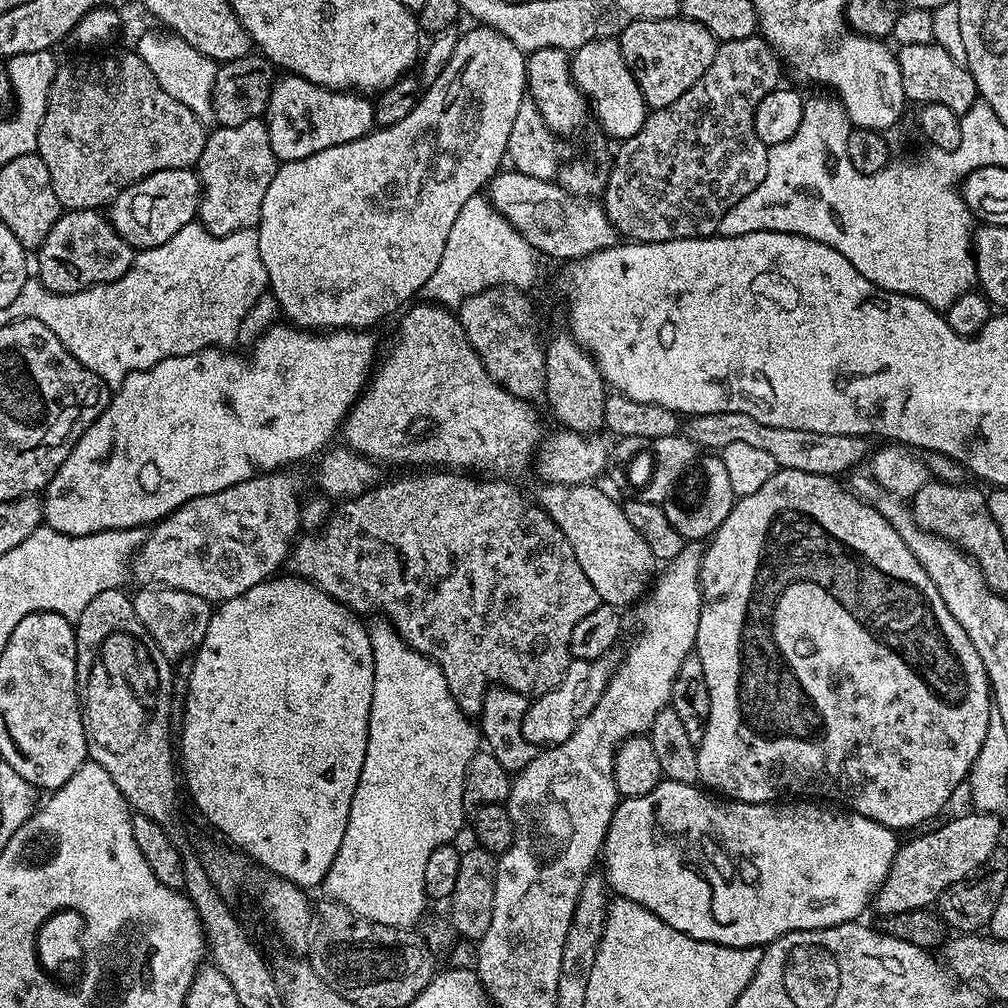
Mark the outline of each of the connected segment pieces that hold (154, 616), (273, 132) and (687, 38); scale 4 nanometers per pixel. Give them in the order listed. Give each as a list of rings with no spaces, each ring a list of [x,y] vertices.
[[[144,586],[139,591],[140,593],[132,596],[134,614],[138,614],[138,622],[146,626],[148,636],[154,638],[158,650],[162,650],[162,654],[170,662],[177,662],[183,656],[191,657],[199,648],[202,638],[206,638],[206,630],[214,611],[213,605],[198,598],[198,594],[190,594],[186,590]]]
[[[284,74],[273,83],[266,123],[277,161],[308,160],[330,146],[367,136],[376,124],[376,109],[367,95],[352,90],[323,88],[306,78]]]
[[[680,16],[662,18],[654,22],[630,22],[630,26],[626,26],[626,30],[622,30],[618,34],[618,39],[622,58],[626,58],[626,66],[630,66],[630,70],[642,90],[642,98],[652,110],[670,106],[670,102],[682,98],[682,94],[686,94],[686,90],[690,90],[690,86],[694,86],[694,82],[698,82],[698,78],[702,78],[702,74],[706,74],[710,62],[714,62],[718,43],[716,37],[710,34],[710,30],[706,30],[706,26]]]

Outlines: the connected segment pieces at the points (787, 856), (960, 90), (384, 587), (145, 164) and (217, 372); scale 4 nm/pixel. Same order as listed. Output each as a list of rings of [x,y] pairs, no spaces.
[[[661,779],[656,789],[650,790],[650,794],[646,794],[643,798],[624,798],[619,801],[602,849],[602,864],[604,860],[602,875],[607,880],[609,889],[617,897],[644,904],[646,910],[658,914],[658,918],[662,918],[662,922],[674,926],[682,934],[693,936],[695,940],[709,940],[712,944],[725,944],[731,948],[760,948],[774,943],[787,932],[851,924],[863,917],[860,915],[863,914],[863,908],[867,904],[869,907],[873,903],[880,883],[884,881],[890,870],[894,855],[893,833],[885,830],[881,824],[875,824],[870,818],[855,814],[835,816],[828,809],[831,807],[828,806],[820,806],[824,808],[785,808],[783,805],[785,803],[782,802],[773,803],[771,806],[749,806],[743,804],[741,800],[727,798],[719,800],[715,795],[709,795],[707,791],[695,792],[696,790],[698,790],[696,784],[674,784],[666,779]]]
[[[939,42],[930,44],[901,44],[896,52],[898,70],[902,74],[905,97],[916,106],[937,104],[950,106],[957,114],[971,110],[978,103],[974,78],[959,59],[956,60]]]
[[[452,470],[425,472],[428,472],[425,476],[406,476],[402,480],[392,480],[389,484],[377,483],[368,492],[337,503],[340,505],[337,506],[336,513],[333,511],[327,517],[327,523],[321,531],[301,535],[293,543],[290,553],[291,571],[304,580],[309,580],[311,584],[317,584],[323,592],[330,594],[330,598],[334,598],[339,604],[345,604],[354,613],[383,614],[389,625],[395,628],[415,652],[422,653],[439,666],[446,678],[446,686],[450,686],[450,694],[454,694],[454,700],[470,718],[479,717],[484,694],[489,686],[509,688],[529,698],[554,690],[562,682],[568,669],[568,661],[572,659],[570,634],[574,626],[578,626],[578,621],[586,618],[586,614],[590,614],[590,610],[594,610],[602,602],[594,586],[590,586],[586,570],[578,566],[578,558],[570,542],[566,542],[566,534],[558,530],[556,523],[539,503],[532,501],[531,504],[512,482],[505,482],[500,478],[471,480],[468,477],[471,475],[457,474]]]
[[[129,50],[129,52],[116,52],[113,56],[100,55],[104,54],[93,55],[96,56],[93,60],[72,60],[69,64],[61,63],[57,67],[56,77],[52,83],[50,98],[46,106],[46,118],[42,118],[42,130],[38,130],[36,152],[42,158],[42,162],[46,162],[46,170],[50,170],[50,182],[54,186],[54,194],[58,194],[58,202],[61,209],[64,210],[73,208],[103,209],[106,202],[115,200],[123,188],[146,178],[150,174],[162,170],[174,170],[175,168],[192,168],[199,161],[204,149],[205,121],[198,119],[193,112],[186,110],[186,106],[182,102],[178,102],[178,98],[170,98],[170,94],[166,94],[166,90],[162,90],[162,86],[158,86],[158,78],[154,78],[150,66],[146,66],[146,62],[142,62],[139,52]]]
[[[276,322],[265,330],[255,344],[251,345],[252,360],[232,352],[236,350],[203,348],[202,351],[194,354],[171,356],[150,366],[145,372],[130,374],[120,387],[111,393],[109,402],[101,410],[99,418],[84,431],[82,438],[72,447],[72,453],[66,458],[66,462],[62,462],[62,466],[56,471],[47,488],[43,489],[43,523],[67,536],[85,536],[123,528],[152,526],[194,498],[202,498],[206,494],[226,490],[238,482],[246,482],[255,476],[275,472],[284,466],[280,464],[292,464],[295,460],[304,460],[307,456],[315,457],[323,453],[333,443],[332,435],[335,432],[337,435],[341,431],[348,411],[356,405],[357,398],[368,386],[374,365],[378,360],[376,340],[371,336],[372,334],[368,330],[328,330],[321,334],[316,330],[297,328],[287,322]]]

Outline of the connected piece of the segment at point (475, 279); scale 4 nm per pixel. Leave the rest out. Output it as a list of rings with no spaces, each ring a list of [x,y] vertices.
[[[481,194],[462,205],[462,210],[458,210],[458,218],[454,222],[454,227],[450,229],[450,234],[446,238],[446,246],[442,250],[442,259],[438,262],[438,270],[430,274],[426,281],[426,286],[422,293],[425,301],[433,304],[439,304],[442,308],[449,310],[459,309],[460,304],[474,294],[482,294],[482,290],[491,288],[518,288],[521,290],[532,290],[536,284],[536,275],[540,272],[540,260],[536,248],[494,210],[494,206],[488,200],[487,195]]]

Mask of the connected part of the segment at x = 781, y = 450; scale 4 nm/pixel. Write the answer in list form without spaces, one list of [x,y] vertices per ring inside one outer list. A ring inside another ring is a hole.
[[[702,414],[701,416],[687,417],[682,428],[683,435],[688,436],[700,450],[719,450],[731,446],[733,442],[742,442],[758,449],[766,450],[771,454],[774,462],[780,468],[790,470],[806,470],[806,474],[822,474],[823,476],[837,477],[855,464],[869,459],[869,441],[862,436],[843,436],[842,434],[814,434],[810,430],[786,430],[766,426],[758,422],[758,418],[750,418],[750,414]]]

